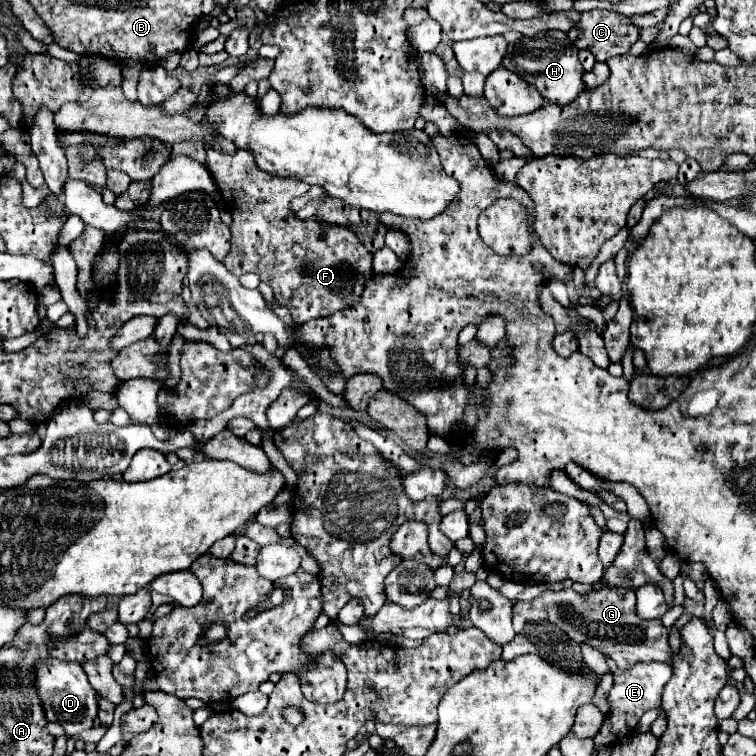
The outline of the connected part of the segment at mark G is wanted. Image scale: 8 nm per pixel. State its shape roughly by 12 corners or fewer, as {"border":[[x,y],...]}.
{"border":[[634,589],[546,591],[516,601],[514,629],[546,619],[612,657],[672,663],[662,621],[636,617]]}

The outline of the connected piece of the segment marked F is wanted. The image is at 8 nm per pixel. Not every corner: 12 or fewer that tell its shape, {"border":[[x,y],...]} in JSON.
{"border":[[206,147],[232,215],[232,275],[256,273],[296,325],[354,305],[372,255],[300,221],[310,185]]}

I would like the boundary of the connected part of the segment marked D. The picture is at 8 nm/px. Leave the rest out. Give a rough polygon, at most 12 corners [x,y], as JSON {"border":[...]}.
{"border":[[36,665],[46,719],[68,735],[94,725],[98,701],[80,665]]}

